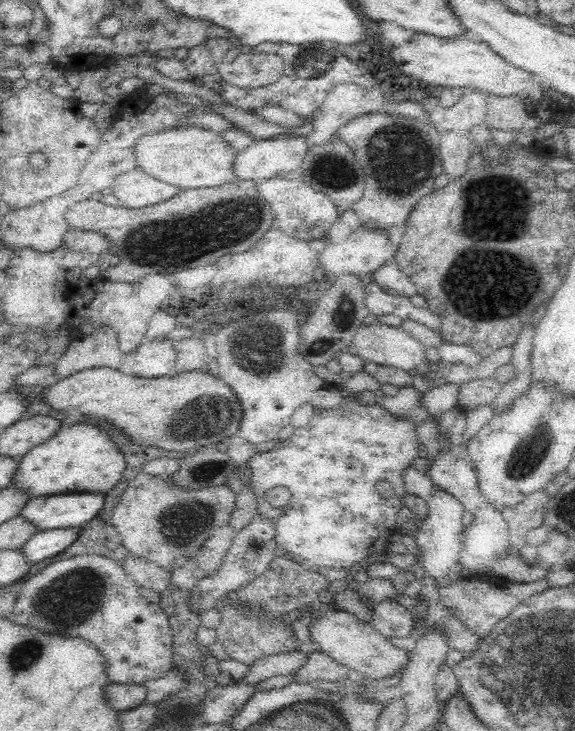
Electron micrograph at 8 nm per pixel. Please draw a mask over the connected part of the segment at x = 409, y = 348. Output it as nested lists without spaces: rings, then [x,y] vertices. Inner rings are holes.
[[[380,323],[360,327],[352,343],[355,353],[365,361],[415,373],[417,366],[426,361],[424,346],[402,327]]]

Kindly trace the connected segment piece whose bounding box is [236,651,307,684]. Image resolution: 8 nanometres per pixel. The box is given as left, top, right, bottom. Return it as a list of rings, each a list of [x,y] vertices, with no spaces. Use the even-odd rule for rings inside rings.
[[[298,651],[284,652],[284,654],[266,655],[264,658],[254,660],[252,664],[249,664],[248,670],[246,670],[239,680],[236,681],[245,682],[246,684],[256,684],[257,682],[262,682],[262,680],[266,680],[266,678],[270,678],[272,676],[292,674],[306,661],[307,655],[300,654]]]

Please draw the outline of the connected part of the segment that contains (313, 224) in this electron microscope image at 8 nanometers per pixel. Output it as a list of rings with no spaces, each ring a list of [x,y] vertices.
[[[299,176],[263,179],[255,184],[261,199],[268,204],[275,216],[275,225],[295,239],[311,241],[326,236],[332,225],[341,217],[329,196],[316,192]]]

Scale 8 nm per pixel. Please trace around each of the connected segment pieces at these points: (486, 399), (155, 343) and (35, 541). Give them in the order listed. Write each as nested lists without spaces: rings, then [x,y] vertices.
[[[496,378],[469,380],[458,383],[457,405],[464,413],[472,413],[480,406],[491,406],[504,383]]]
[[[165,338],[148,340],[132,355],[135,358],[132,374],[138,378],[162,378],[176,374],[174,341],[167,341]]]
[[[80,526],[58,528],[35,532],[18,551],[24,555],[29,566],[34,566],[52,558],[61,552],[76,538]]]

